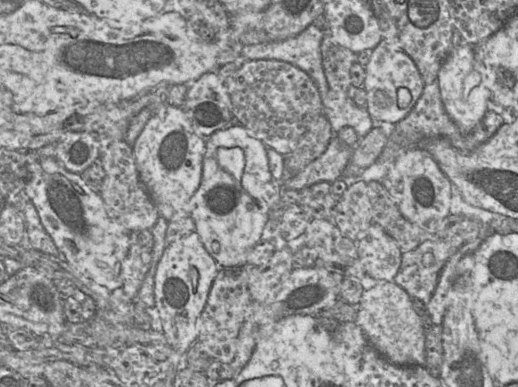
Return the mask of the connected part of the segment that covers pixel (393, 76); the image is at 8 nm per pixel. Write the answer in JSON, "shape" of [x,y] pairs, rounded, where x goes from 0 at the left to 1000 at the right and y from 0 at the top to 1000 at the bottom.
{"shape":[[[739,98],[718,129],[705,186],[707,282],[734,326],[755,331],[790,295],[811,253],[819,227],[815,196],[790,142]]]}

